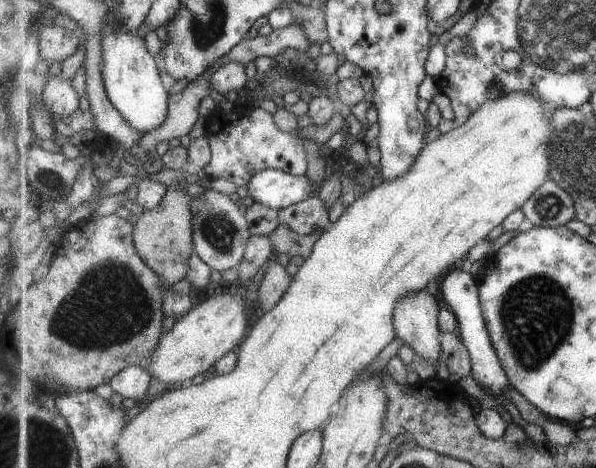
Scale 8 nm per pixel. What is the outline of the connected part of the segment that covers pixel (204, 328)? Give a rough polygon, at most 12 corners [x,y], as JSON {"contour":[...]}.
{"contour":[[243,291],[212,296],[162,338],[149,370],[173,384],[248,336]]}

